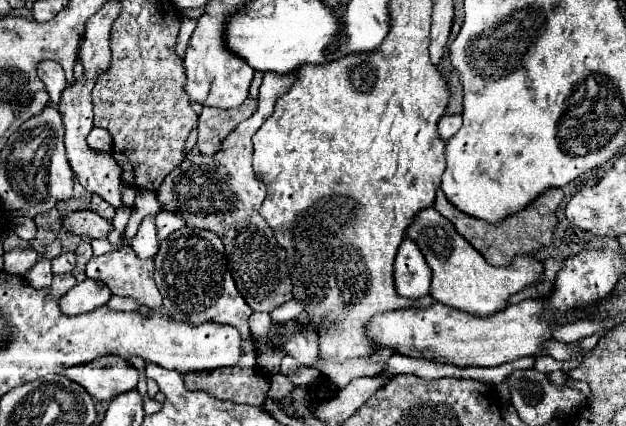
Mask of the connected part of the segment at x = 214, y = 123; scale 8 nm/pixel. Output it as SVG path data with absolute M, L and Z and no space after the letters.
M246 98L240 108L234 110L210 110L204 108L200 114L198 148L202 154L216 154L222 148L224 138L256 110L256 100Z

